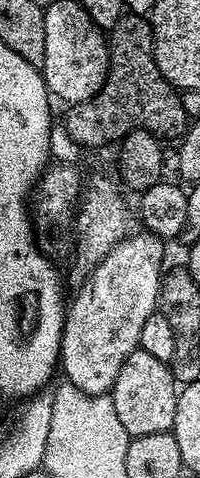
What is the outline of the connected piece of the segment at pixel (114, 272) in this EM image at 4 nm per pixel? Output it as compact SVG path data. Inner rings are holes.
M128 233L91 269L65 310L59 349L61 370L69 382L91 396L110 391L121 364L139 349L141 327L159 305L165 242L155 234L138 233Z

